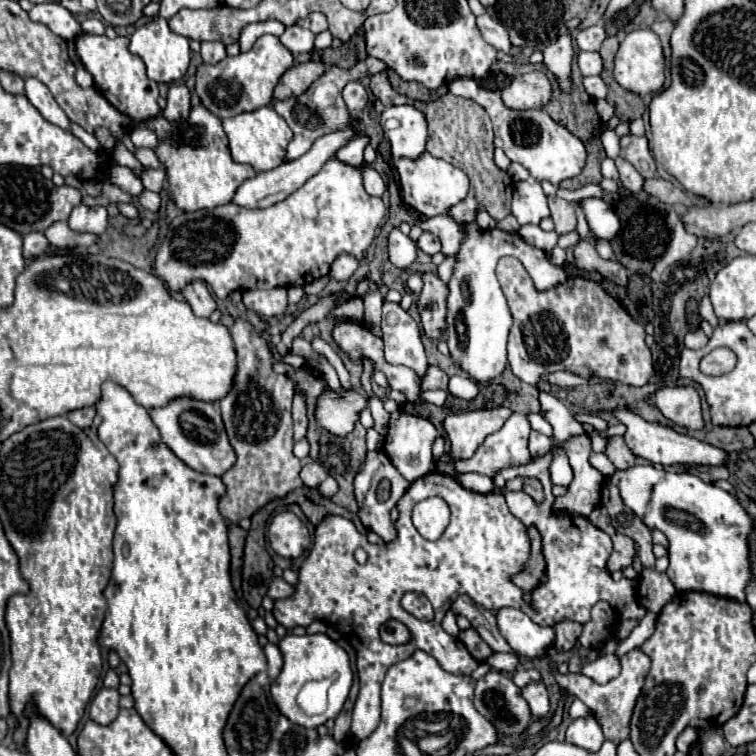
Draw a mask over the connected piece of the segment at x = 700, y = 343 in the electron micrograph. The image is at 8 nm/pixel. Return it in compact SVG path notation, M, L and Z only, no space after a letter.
M698 328L698 330L694 330L694 332L688 332L688 334L686 334L686 338L684 338L686 348L692 348L692 350L704 348L704 346L706 346L706 342L708 342L708 338L706 338L706 334L704 334L700 328Z

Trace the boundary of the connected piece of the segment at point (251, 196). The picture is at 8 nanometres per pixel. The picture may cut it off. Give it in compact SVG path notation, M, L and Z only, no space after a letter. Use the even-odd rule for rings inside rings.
M348 128L348 130L338 130L338 132L332 132L332 134L326 134L326 136L318 138L318 140L314 142L314 146L312 146L304 156L300 156L298 160L288 160L288 162L280 164L278 168L274 168L274 170L270 170L270 172L260 172L260 174L256 174L254 178L244 180L244 182L238 186L238 190L236 190L232 202L234 202L236 206L240 206L240 208L256 210L256 208L268 208L268 206L272 206L272 204L284 200L284 198L290 196L294 190L298 190L310 176L314 176L314 174L334 156L334 152L336 152L338 148L342 148L344 144L348 144L348 140L352 140L352 138L354 138L354 132L352 132L350 128Z

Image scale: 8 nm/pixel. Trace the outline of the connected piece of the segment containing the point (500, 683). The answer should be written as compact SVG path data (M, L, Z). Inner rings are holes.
M488 672L484 678L476 680L476 690L474 690L474 706L476 710L486 716L502 736L516 736L522 734L528 724L530 724L530 708L526 704L526 700L522 698L520 688L512 682L510 674L504 672Z

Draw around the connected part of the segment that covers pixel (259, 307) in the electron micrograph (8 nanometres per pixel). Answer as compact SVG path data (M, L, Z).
M272 288L272 290L246 290L242 292L242 302L246 308L262 314L264 318L280 316L286 312L286 288Z

